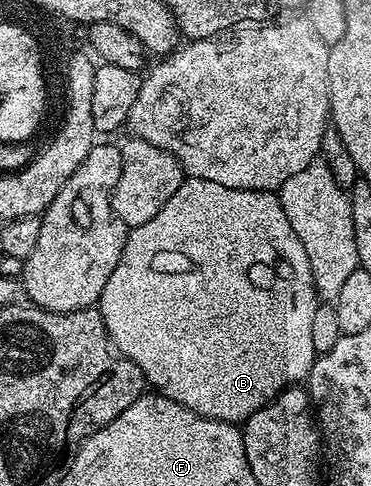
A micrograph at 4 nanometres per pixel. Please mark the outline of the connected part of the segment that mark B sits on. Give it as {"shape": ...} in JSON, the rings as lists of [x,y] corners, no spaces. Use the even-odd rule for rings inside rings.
{"shape":[[[186,177],[176,195],[172,195],[172,199],[168,199],[168,203],[164,203],[164,207],[160,207],[160,211],[152,215],[152,219],[148,219],[148,223],[140,223],[127,232],[120,263],[116,263],[116,271],[112,271],[108,283],[104,283],[104,291],[96,308],[104,319],[114,348],[123,357],[132,359],[136,367],[140,367],[151,390],[188,407],[199,417],[244,423],[272,398],[279,397],[285,389],[297,386],[309,378],[316,356],[312,347],[312,319],[316,316],[319,303],[318,290],[314,288],[312,279],[312,267],[308,261],[308,251],[304,251],[304,243],[296,239],[296,231],[292,231],[292,223],[288,223],[288,215],[284,215],[284,207],[278,201],[277,192],[265,189],[233,189],[226,187],[224,183]]]}

